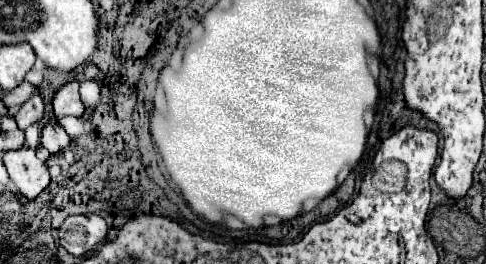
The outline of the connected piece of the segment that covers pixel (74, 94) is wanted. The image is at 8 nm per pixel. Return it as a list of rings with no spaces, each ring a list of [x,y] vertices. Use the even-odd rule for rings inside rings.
[[[67,82],[53,94],[53,112],[57,118],[61,116],[83,116],[85,106],[79,100],[79,82]]]

